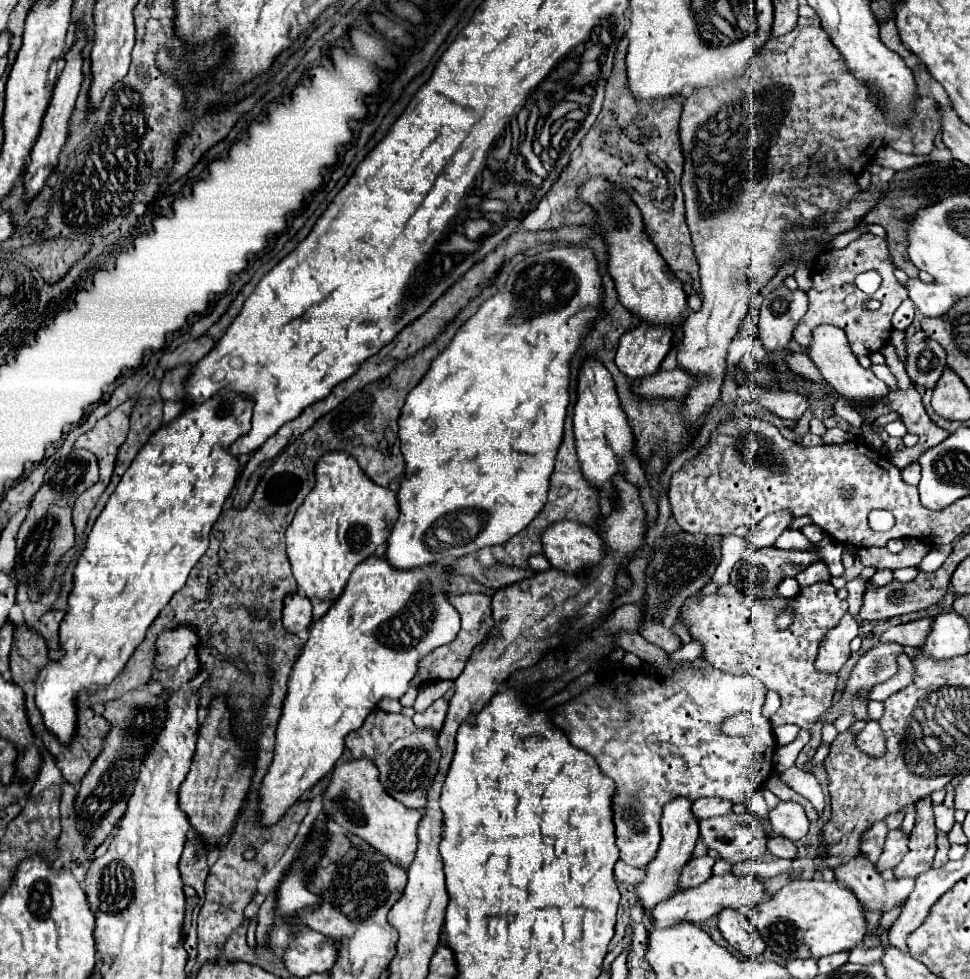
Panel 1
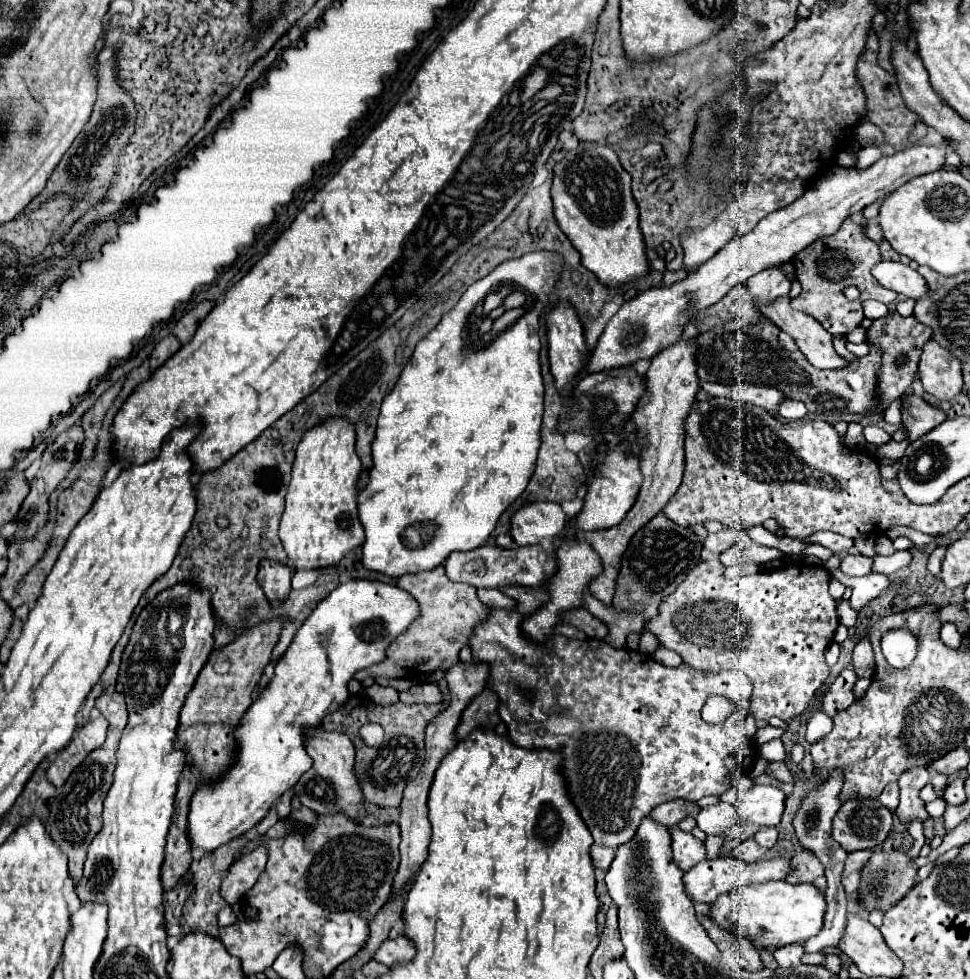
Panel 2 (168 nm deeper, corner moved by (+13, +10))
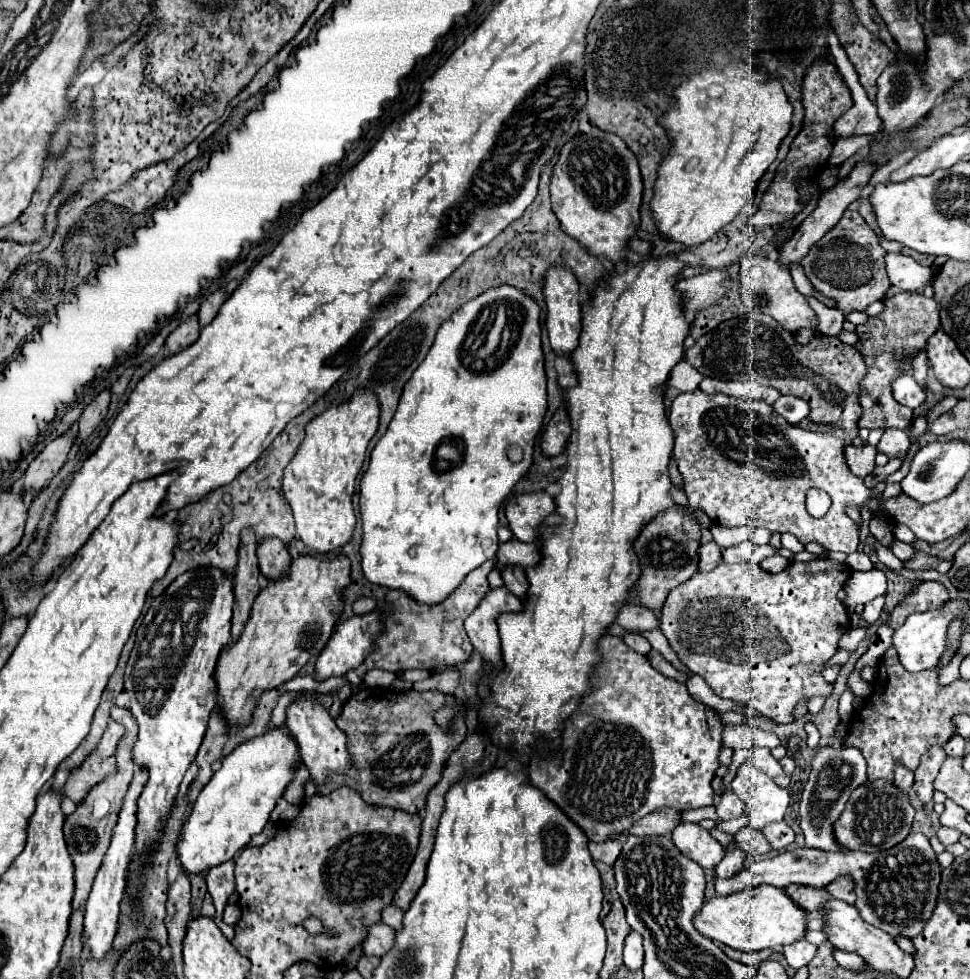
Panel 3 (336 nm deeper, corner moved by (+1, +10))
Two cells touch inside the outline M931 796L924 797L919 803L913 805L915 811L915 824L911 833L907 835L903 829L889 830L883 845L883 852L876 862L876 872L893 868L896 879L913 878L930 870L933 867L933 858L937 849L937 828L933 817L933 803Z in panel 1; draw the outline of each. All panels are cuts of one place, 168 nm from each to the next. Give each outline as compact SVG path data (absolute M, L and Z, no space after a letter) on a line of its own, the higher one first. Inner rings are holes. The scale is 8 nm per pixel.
M931 796L924 797L913 805L915 824L909 834L908 852L893 870L896 879L916 879L933 867L937 849L937 828L930 798Z
M903 829L889 830L883 845L883 852L876 862L876 872L881 873L890 868L896 868L908 852L909 835Z

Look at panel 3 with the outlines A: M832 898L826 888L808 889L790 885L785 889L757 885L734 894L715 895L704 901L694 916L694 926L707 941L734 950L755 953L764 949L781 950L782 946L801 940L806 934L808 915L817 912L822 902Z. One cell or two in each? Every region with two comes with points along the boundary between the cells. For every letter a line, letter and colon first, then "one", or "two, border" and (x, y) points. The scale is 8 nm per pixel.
A: two, border (784, 889), (783, 892), (807, 915)

